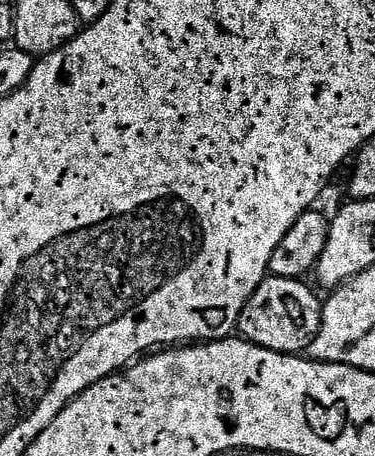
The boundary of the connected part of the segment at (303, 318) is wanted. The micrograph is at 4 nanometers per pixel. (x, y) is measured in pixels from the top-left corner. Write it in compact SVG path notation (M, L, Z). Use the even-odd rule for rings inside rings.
M278 275L267 277L259 289L247 301L237 322L240 338L248 343L271 349L284 355L301 355L308 352L311 341L321 328L323 303L311 288L301 279L284 279Z

